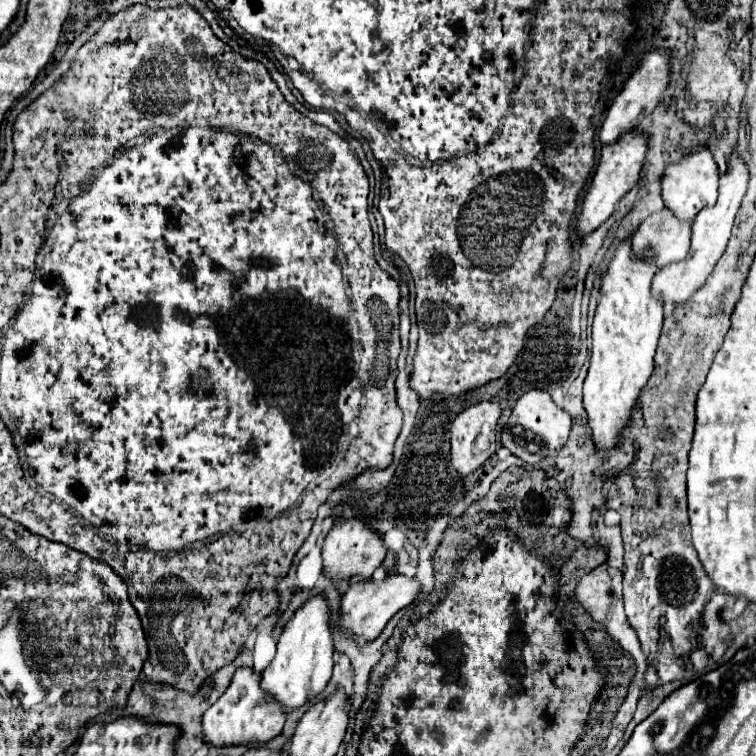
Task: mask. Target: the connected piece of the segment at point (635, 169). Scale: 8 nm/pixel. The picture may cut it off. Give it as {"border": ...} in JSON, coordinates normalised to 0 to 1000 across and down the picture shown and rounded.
{"border":[[[839,172],[833,177],[825,177],[815,190],[796,196],[788,228],[783,233],[783,243],[775,251],[775,259],[772,259],[772,267],[770,267],[770,280],[762,288],[762,307],[765,307],[767,315],[783,310],[796,294],[802,294],[810,286],[817,265],[825,262],[828,254],[833,254],[841,246],[841,241],[847,235],[847,225],[852,220],[854,198],[857,198],[854,177],[847,177],[844,172]]]}

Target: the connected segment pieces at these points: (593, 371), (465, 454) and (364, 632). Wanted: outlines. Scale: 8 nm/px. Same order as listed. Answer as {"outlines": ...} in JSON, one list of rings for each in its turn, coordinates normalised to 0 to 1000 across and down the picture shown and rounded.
{"outlines":[[[[831,312],[817,323],[812,341],[804,349],[804,357],[796,365],[794,397],[791,397],[791,407],[788,407],[786,426],[783,426],[780,484],[778,484],[778,497],[772,503],[772,540],[778,545],[786,585],[796,595],[804,595],[817,585],[817,577],[820,577],[823,566],[831,561],[831,553],[844,529],[844,521],[854,511],[854,505],[865,489],[865,466],[868,466],[868,455],[870,455],[873,437],[876,437],[876,421],[878,421],[873,394],[862,392],[862,386],[860,386],[862,368],[868,360],[870,360],[870,354],[862,344],[839,339],[836,312]]],[[[635,532],[630,537],[622,537],[598,561],[595,569],[595,603],[598,603],[598,616],[608,630],[619,630],[630,619],[635,619],[653,598],[656,598],[656,558],[661,553],[661,537],[656,532]]],[[[516,759],[505,770],[497,770],[497,767],[468,770],[458,780],[458,791],[452,788],[452,794],[450,794],[450,820],[447,820],[444,828],[447,828],[450,839],[458,841],[458,844],[492,849],[492,847],[497,847],[505,839],[505,833],[513,825],[513,820],[526,807],[532,807],[540,799],[545,799],[553,786],[556,786],[553,767],[550,765],[540,765],[540,762],[529,762],[529,759]]]]}

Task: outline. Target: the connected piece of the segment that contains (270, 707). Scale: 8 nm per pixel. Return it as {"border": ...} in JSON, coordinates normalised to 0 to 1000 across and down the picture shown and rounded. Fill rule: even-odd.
{"border":[[[317,884],[302,913],[288,923],[288,929],[270,944],[267,971],[270,984],[278,989],[294,987],[317,987],[317,984],[352,984],[373,968],[378,944],[365,929],[360,929],[344,913],[344,892],[328,884]]]}

